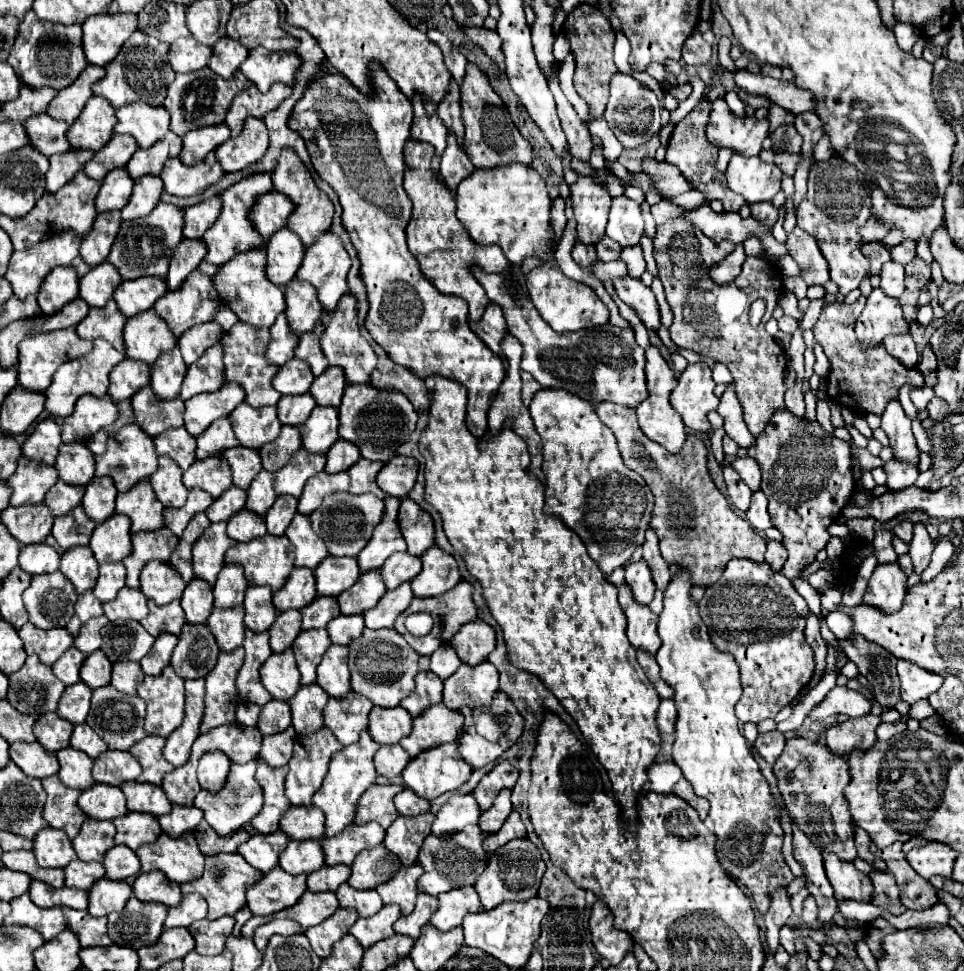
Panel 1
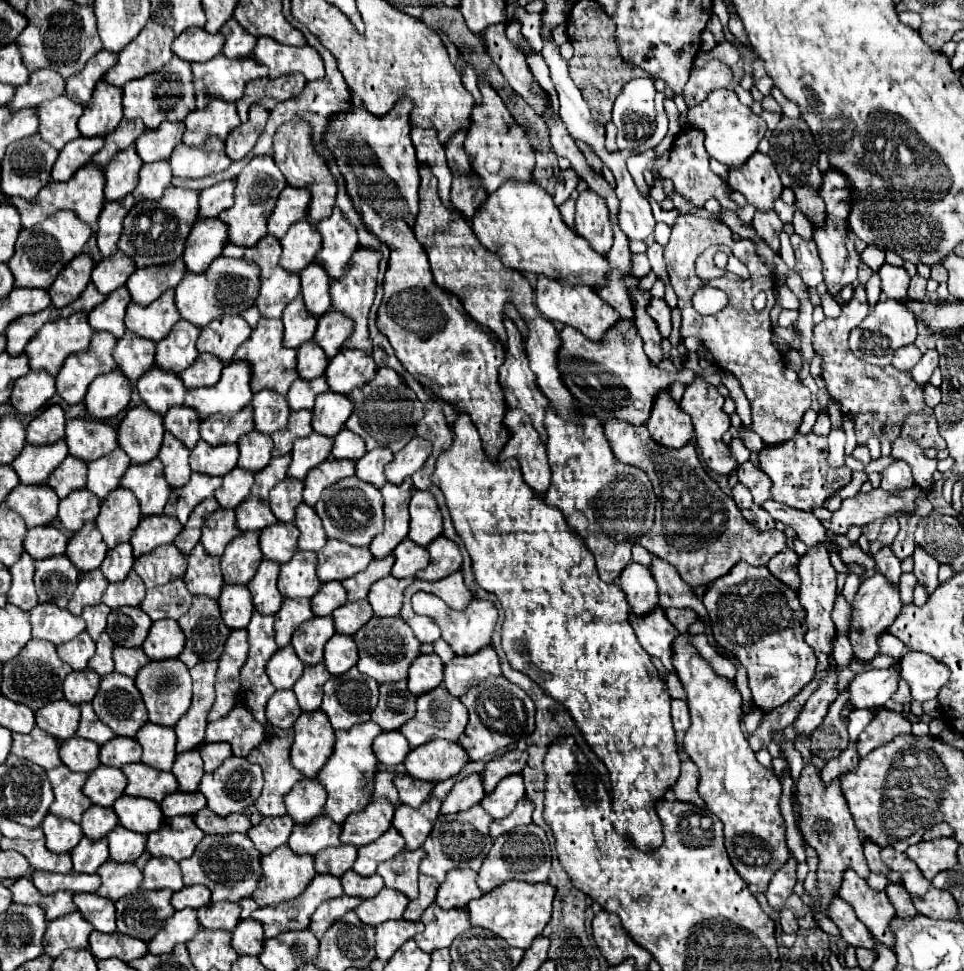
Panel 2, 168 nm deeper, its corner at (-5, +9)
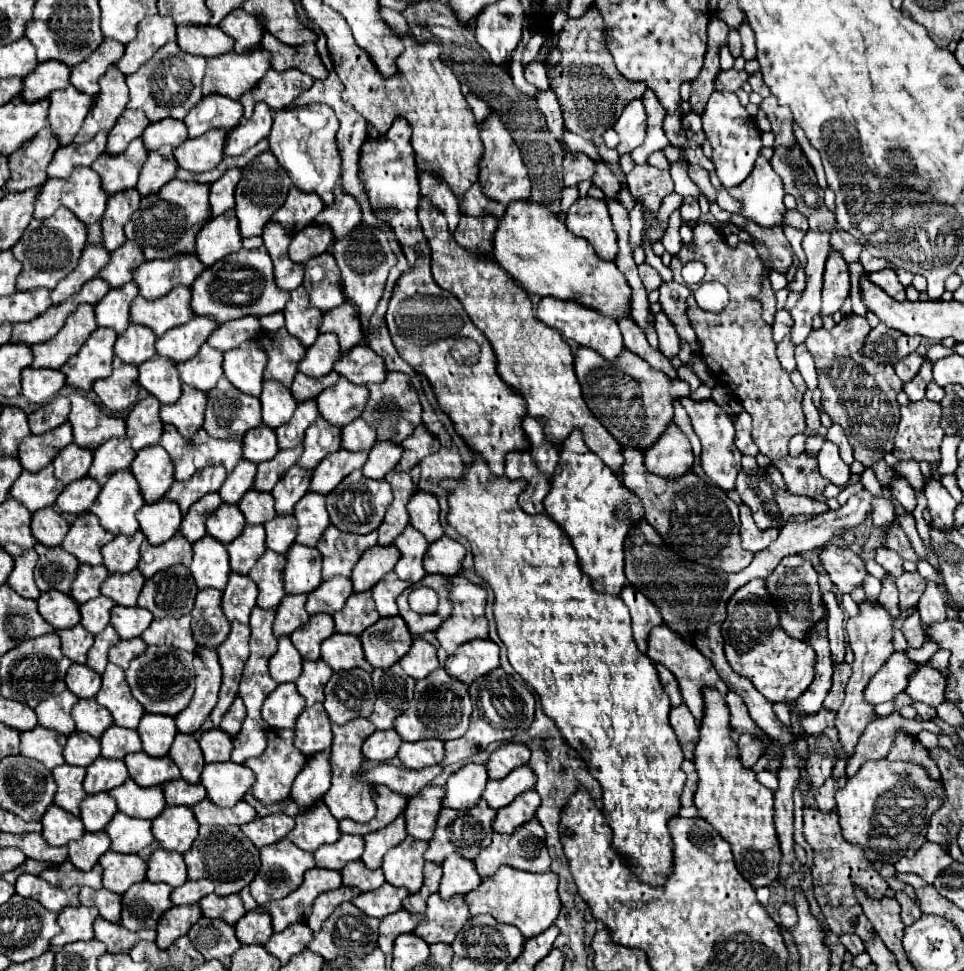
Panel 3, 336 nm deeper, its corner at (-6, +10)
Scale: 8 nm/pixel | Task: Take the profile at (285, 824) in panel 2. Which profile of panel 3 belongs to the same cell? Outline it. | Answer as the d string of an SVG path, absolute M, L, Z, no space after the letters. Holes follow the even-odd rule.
M272 814L266 818L256 818L250 824L242 824L240 830L258 846L270 846L282 840L294 828L294 818L286 814Z

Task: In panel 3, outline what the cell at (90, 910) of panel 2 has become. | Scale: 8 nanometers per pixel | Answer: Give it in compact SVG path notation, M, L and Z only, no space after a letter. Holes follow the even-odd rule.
M82 888L80 890L80 904L84 906L94 906L102 918L106 918L108 922L112 924L118 924L118 918L120 918L120 910L122 910L122 904L120 904L120 896L110 892L110 890L92 890L92 888Z

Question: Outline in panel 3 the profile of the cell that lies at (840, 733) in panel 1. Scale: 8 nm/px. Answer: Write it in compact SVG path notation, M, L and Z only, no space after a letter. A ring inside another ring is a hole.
M830 776L830 778L816 790L816 806L818 806L820 810L826 810L826 812L832 810L832 808L836 806L834 794L836 794L836 790L842 788L846 782L848 782L848 776L840 776L840 778Z

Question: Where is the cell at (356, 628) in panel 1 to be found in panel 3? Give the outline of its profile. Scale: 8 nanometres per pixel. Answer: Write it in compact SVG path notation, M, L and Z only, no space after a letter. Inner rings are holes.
M368 592L364 594L352 594L346 600L346 606L338 612L334 612L336 632L342 634L362 634L370 624L378 620L378 612L374 606L374 600Z

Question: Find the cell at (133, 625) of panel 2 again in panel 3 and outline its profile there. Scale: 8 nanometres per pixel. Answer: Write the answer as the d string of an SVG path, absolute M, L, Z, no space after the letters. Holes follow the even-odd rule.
M114 606L110 624L114 626L114 630L122 640L132 640L138 638L150 626L152 620L154 620L152 614L140 606L132 606L132 608Z

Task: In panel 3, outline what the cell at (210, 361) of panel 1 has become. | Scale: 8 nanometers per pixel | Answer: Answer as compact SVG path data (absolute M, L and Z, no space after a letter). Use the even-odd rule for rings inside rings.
M204 344L192 360L176 364L176 368L184 384L208 392L222 378L222 360L224 360L222 352Z

